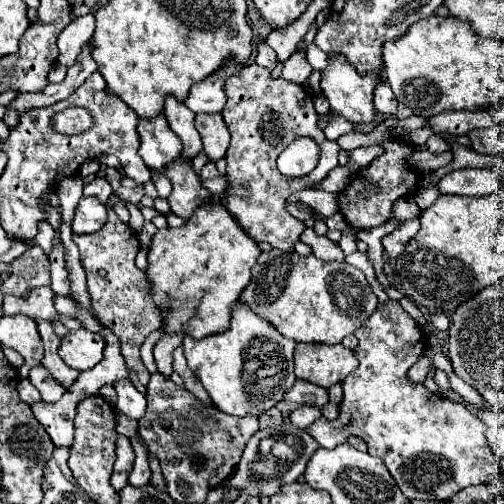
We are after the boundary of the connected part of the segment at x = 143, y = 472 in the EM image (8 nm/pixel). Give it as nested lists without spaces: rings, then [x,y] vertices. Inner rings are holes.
[[[136,434],[130,440],[132,440],[132,448],[136,452],[136,460],[134,460],[134,468],[128,477],[128,483],[136,487],[144,486],[146,482],[150,482],[150,476],[152,476],[152,472],[148,468],[148,448],[142,442],[140,434]]]

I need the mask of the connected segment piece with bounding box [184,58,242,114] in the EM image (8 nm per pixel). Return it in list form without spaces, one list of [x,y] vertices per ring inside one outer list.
[[[226,58],[226,62],[222,62],[222,68],[218,68],[206,80],[194,84],[194,88],[190,90],[184,104],[196,114],[198,112],[220,112],[224,108],[224,104],[226,104],[224,84],[226,84],[226,80],[230,76],[238,74],[240,68],[242,68],[242,64],[238,64],[232,58]]]

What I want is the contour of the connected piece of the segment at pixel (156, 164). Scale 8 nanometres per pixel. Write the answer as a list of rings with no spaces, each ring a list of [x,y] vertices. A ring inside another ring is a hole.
[[[164,114],[154,118],[140,118],[136,130],[140,134],[138,154],[152,170],[162,172],[162,168],[182,152],[182,142],[168,128]]]

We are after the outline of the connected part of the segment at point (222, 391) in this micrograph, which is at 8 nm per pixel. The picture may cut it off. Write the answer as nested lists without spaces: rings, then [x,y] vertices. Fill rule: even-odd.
[[[238,300],[232,308],[230,328],[194,340],[184,336],[184,354],[188,368],[206,388],[210,400],[232,416],[260,416],[274,408],[296,382],[294,348],[296,342],[282,336],[268,320],[258,316],[246,302]]]

